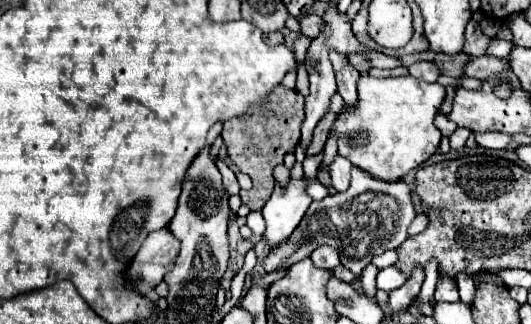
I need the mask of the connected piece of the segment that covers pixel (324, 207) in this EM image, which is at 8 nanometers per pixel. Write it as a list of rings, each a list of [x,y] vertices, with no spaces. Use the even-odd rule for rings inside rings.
[[[352,167],[352,183],[348,187],[348,191],[344,193],[338,193],[338,195],[328,195],[324,197],[322,201],[312,201],[312,205],[308,207],[306,211],[306,217],[300,221],[300,225],[294,229],[290,241],[284,241],[284,245],[276,245],[276,249],[270,249],[270,253],[266,255],[264,259],[264,269],[266,273],[272,273],[276,269],[282,269],[282,267],[292,267],[294,263],[302,261],[302,229],[324,229],[324,241],[314,241],[314,237],[306,237],[306,231],[304,231],[304,249],[308,245],[308,251],[310,251],[310,245],[316,243],[316,247],[320,243],[326,243],[326,245],[332,245],[340,251],[340,259],[342,259],[342,265],[348,267],[350,271],[354,271],[354,275],[360,275],[360,271],[372,261],[372,257],[388,251],[388,249],[398,249],[406,237],[408,237],[408,227],[410,223],[414,221],[416,217],[416,209],[414,209],[414,203],[412,203],[412,191],[410,187],[404,183],[404,181],[396,181],[396,183],[386,183],[386,181],[380,181],[380,179],[374,179],[370,175],[366,175],[364,171],[360,171],[358,167]],[[366,203],[396,203],[396,211],[390,211],[390,209],[380,209],[380,205],[372,211],[370,207],[372,205],[366,205]]]

